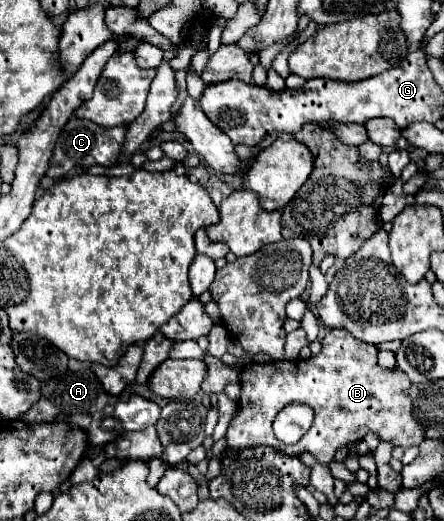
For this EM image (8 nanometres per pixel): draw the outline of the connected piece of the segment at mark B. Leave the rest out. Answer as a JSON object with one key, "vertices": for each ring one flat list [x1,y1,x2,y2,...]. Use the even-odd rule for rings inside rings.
{"vertices":[[329,329,321,343,321,353,309,359,251,362,242,368,239,411,227,429,227,447,243,449,269,445,285,455,301,455,309,451,319,463,329,465,339,447,361,441,369,431,379,435,381,441,389,441,393,447,409,449,413,445,421,445,425,439,425,427,413,413,409,377,397,367,379,367,377,347,351,337,345,329],[293,401,303,401,313,407,315,421,301,441,285,445,275,439,271,423,275,415]]}

